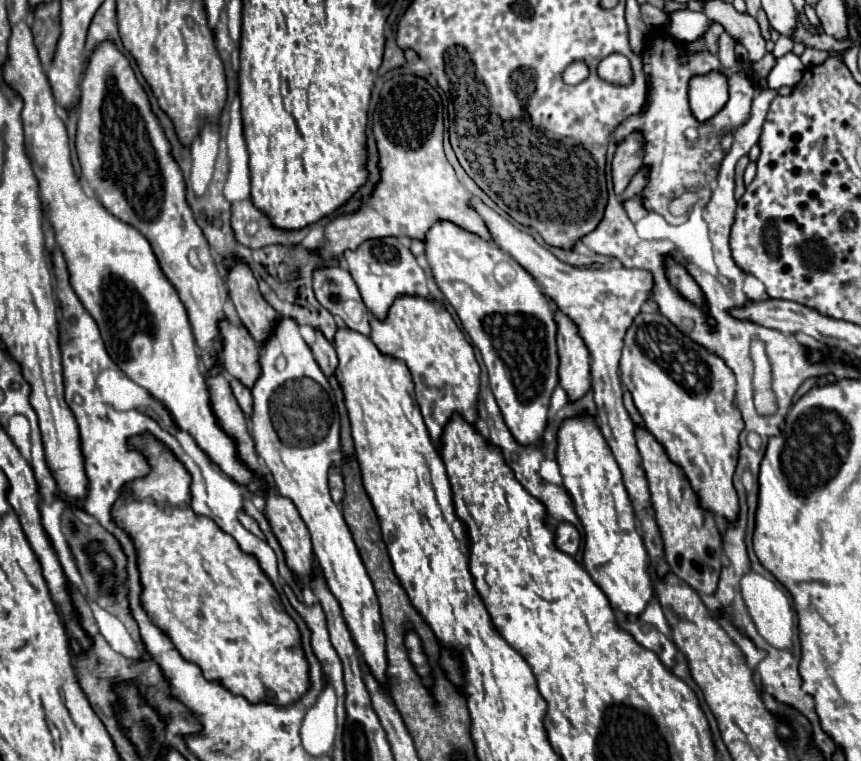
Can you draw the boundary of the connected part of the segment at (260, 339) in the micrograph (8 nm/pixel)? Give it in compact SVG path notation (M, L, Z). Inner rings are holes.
M244 263L232 267L226 277L226 285L228 295L242 319L242 325L248 329L258 345L264 345L264 337L272 333L272 325L276 325L276 317L280 317L280 313L272 309L264 301L264 297L260 297L256 279Z

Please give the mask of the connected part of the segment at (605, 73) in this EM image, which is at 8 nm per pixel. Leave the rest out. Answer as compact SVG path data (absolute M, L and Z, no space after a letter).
M612 53L608 57L604 57L598 65L598 75L604 81L610 83L618 83L618 85L628 85L632 81L632 71L630 71L630 63L624 55L620 53Z

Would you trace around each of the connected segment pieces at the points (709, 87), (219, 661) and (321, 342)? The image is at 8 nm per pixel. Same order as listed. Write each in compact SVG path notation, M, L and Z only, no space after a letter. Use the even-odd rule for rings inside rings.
M708 73L690 79L690 107L698 121L710 119L728 101L728 83L722 73Z
M144 435L144 437L136 437L130 441L134 447L142 449L144 455L148 457L150 465L152 465L152 473L144 479L136 479L134 483L128 485L128 493L130 495L122 495L120 503L114 505L114 519L116 523L130 533L134 545L136 545L136 551L138 551L138 567L140 567L140 579L142 579L142 605L144 609L148 611L148 615L152 617L152 621L172 639L174 647L180 651L180 655L186 659L186 661L192 661L196 663L204 677L210 679L210 681L220 681L226 689L230 689L232 693L236 695L242 695L246 697L250 703L258 703L258 701L270 701L270 703L276 703L276 705L290 705L294 701L298 701L306 689L308 689L308 663L304 659L304 653L302 653L302 647L300 647L300 633L298 633L298 627L296 623L288 617L288 613L284 611L282 603L280 603L280 597L276 593L276 589L272 587L270 579L262 573L260 565L256 563L254 557L246 555L240 551L238 543L224 531L220 531L220 527L210 519L210 517L198 517L194 515L194 511L190 509L190 473L184 469L184 465L166 449L162 447L156 439L152 439L150 435Z
M316 333L316 345L312 347L312 353L316 357L316 363L320 365L322 373L326 377L332 377L336 375L336 367L338 367L338 357L336 357L336 351L334 351L334 345L330 345L322 333Z

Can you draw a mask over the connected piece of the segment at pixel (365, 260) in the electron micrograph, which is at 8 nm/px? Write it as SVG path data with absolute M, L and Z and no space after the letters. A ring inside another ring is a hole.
M396 237L364 241L356 251L346 251L344 257L348 261L350 275L360 289L362 301L366 303L368 311L380 321L384 321L388 317L388 309L392 307L392 303L398 297L418 295L422 299L432 299L432 295L428 291L428 279L426 279L422 267L418 265L412 251L408 247L404 247Z

